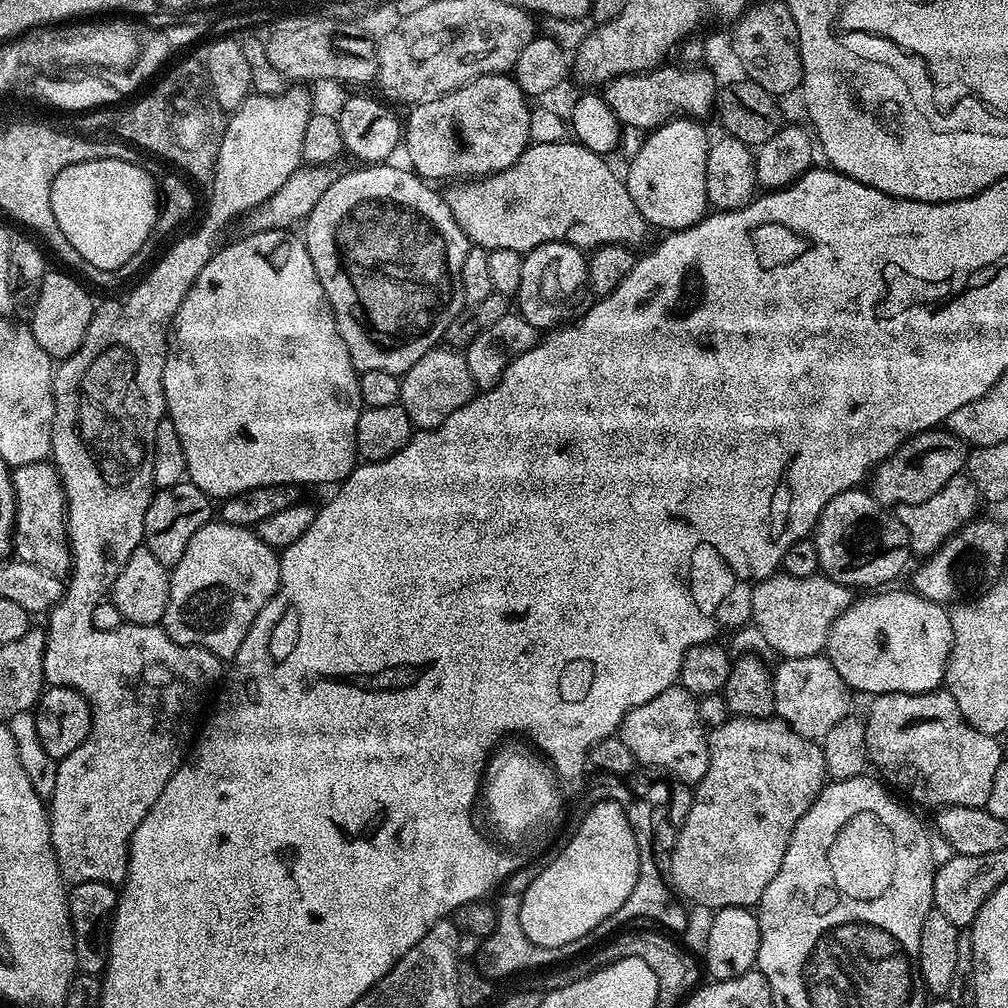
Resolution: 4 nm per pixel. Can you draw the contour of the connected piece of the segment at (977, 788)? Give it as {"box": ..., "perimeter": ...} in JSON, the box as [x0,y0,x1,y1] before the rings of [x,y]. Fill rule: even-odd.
{"box":[863,690,1002,810],"perimeter":[[[947,690],[918,694],[891,692],[871,697],[870,703],[872,705],[868,708],[868,716],[863,717],[868,759],[871,767],[876,767],[881,772],[879,775],[893,789],[897,788],[897,793],[905,792],[914,803],[925,804],[931,810],[954,806],[984,807],[986,797],[990,794],[994,770],[1002,759],[999,744],[1001,741],[967,724],[964,715],[958,710],[958,702],[954,702]]]}

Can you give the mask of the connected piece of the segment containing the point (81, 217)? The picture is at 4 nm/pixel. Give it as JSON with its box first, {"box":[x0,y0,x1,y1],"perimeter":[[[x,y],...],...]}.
{"box":[52,160,158,272],"perimeter":[[[87,160],[81,164],[66,166],[54,178],[52,187],[52,209],[54,218],[66,234],[66,242],[82,254],[89,269],[112,272],[123,264],[128,264],[140,252],[140,247],[152,236],[158,211],[158,184],[147,172],[147,167],[118,162],[117,160]]]}

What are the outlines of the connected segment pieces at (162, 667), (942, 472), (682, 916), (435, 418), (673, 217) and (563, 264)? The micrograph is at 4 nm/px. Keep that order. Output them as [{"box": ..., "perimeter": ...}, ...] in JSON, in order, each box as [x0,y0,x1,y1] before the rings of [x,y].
[{"box":[42,572,222,886],"perimeter":[[[71,572],[67,577],[63,596],[46,616],[48,624],[46,623],[44,657],[42,658],[45,681],[54,687],[68,687],[80,692],[92,711],[92,728],[89,731],[89,736],[76,750],[56,765],[58,782],[54,782],[54,794],[50,801],[50,838],[52,839],[54,854],[56,855],[60,872],[64,875],[64,879],[69,885],[81,884],[82,882],[106,882],[113,886],[123,885],[128,873],[128,844],[132,841],[134,830],[138,830],[142,818],[146,818],[146,814],[154,806],[154,802],[158,802],[158,794],[162,794],[166,782],[170,782],[170,778],[184,763],[186,753],[194,740],[194,729],[197,727],[196,715],[199,714],[200,707],[203,706],[204,699],[208,696],[208,691],[212,687],[214,687],[213,689],[217,687],[218,681],[222,676],[222,661],[213,652],[193,644],[174,642],[174,638],[170,638],[163,627],[155,624],[136,625],[123,623],[118,630],[98,630],[92,624],[92,615],[94,614],[92,592],[103,592],[108,596],[109,591],[104,588],[104,584],[109,587],[112,586],[108,583],[108,580],[100,580],[100,572],[96,572],[96,580],[88,580],[88,576],[84,576],[84,572]]]},{"box":[870,432,966,506],"perimeter":[[[918,432],[888,455],[881,464],[876,465],[870,476],[870,495],[885,506],[926,502],[934,498],[934,494],[938,494],[938,490],[942,490],[942,486],[946,486],[950,478],[961,475],[965,464],[966,445],[952,432]]]},{"box":[579,782,689,950],"perimeter":[[[612,782],[606,796],[607,799],[616,800],[619,804],[624,805],[626,818],[630,818],[630,830],[634,830],[634,839],[638,841],[638,858],[640,859],[638,862],[638,882],[634,886],[630,898],[626,898],[626,902],[622,902],[622,906],[618,910],[614,910],[614,914],[610,914],[610,918],[606,918],[606,922],[602,922],[595,928],[591,936],[583,936],[579,947],[584,950],[591,949],[592,942],[600,939],[603,941],[608,938],[603,938],[603,936],[610,935],[615,928],[620,928],[623,924],[630,923],[631,920],[657,920],[662,927],[669,928],[676,934],[683,933],[689,922],[689,913],[686,909],[684,910],[683,906],[685,907],[685,905],[674,895],[669,881],[665,877],[664,880],[660,877],[661,865],[652,857],[652,810],[649,801],[647,799],[639,800],[638,797],[632,796],[631,790],[624,785],[624,782]]]},{"box":[399,346,473,430],"perimeter":[[[437,346],[422,354],[422,358],[418,358],[418,362],[414,362],[414,366],[404,373],[400,381],[399,404],[404,407],[413,425],[423,430],[446,422],[446,418],[467,404],[473,395],[472,375],[464,352],[451,346]]]},{"box":[626,118,710,229],"perimeter":[[[696,118],[665,120],[645,135],[641,149],[627,161],[626,183],[634,206],[653,229],[688,228],[703,220],[710,205],[706,194],[706,158],[710,136]]]},{"box":[514,240,588,330],"perimeter":[[[562,240],[549,244],[539,244],[524,256],[522,262],[522,282],[518,282],[518,290],[514,297],[520,303],[519,315],[526,318],[537,330],[551,330],[563,325],[569,319],[572,307],[586,292],[588,283],[588,264],[581,249]]]}]

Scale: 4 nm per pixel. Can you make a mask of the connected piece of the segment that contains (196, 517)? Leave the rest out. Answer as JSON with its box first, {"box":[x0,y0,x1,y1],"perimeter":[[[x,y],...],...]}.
{"box":[144,482,214,569],"perimeter":[[[181,482],[169,488],[156,488],[152,501],[144,515],[144,543],[158,562],[166,569],[175,568],[178,558],[186,554],[186,545],[190,538],[210,523],[214,516],[214,500],[201,490],[197,484]]]}

